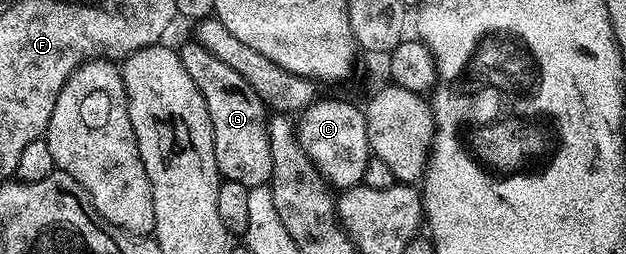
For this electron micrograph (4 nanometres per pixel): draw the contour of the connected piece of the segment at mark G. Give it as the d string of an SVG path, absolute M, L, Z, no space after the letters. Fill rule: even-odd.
M199 41L179 44L178 50L186 73L190 73L190 81L194 81L194 85L198 85L208 106L214 133L214 157L218 161L221 176L227 181L238 181L247 188L265 186L272 177L272 158L268 140L270 115L258 97L258 93L254 93L254 89L250 89L250 85L242 77L242 73L234 73L234 69L230 69L230 65L226 65L226 61L218 61L218 57L214 57L214 53L210 49L206 49Z

